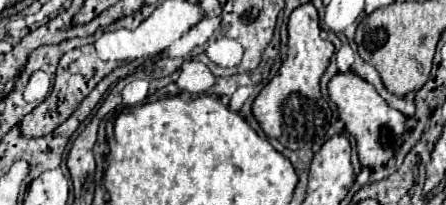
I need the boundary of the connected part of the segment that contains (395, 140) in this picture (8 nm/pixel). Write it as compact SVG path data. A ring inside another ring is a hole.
M337 73L329 81L329 97L339 107L339 117L345 123L345 129L355 137L357 141L357 153L363 167L381 167L385 165L393 155L395 149L403 145L403 133L407 131L405 121L407 117L389 107L375 91L371 83L365 83L357 73Z

